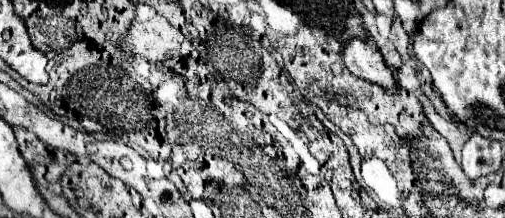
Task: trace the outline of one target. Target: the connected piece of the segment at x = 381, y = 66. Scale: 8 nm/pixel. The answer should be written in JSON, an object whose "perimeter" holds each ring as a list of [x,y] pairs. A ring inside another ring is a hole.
{"perimeter":[[[351,40],[343,48],[343,62],[347,70],[367,82],[375,82],[377,86],[383,86],[385,90],[395,92],[397,82],[389,66],[383,62],[383,56],[379,54],[379,48],[375,42],[363,42],[363,40]]]}

